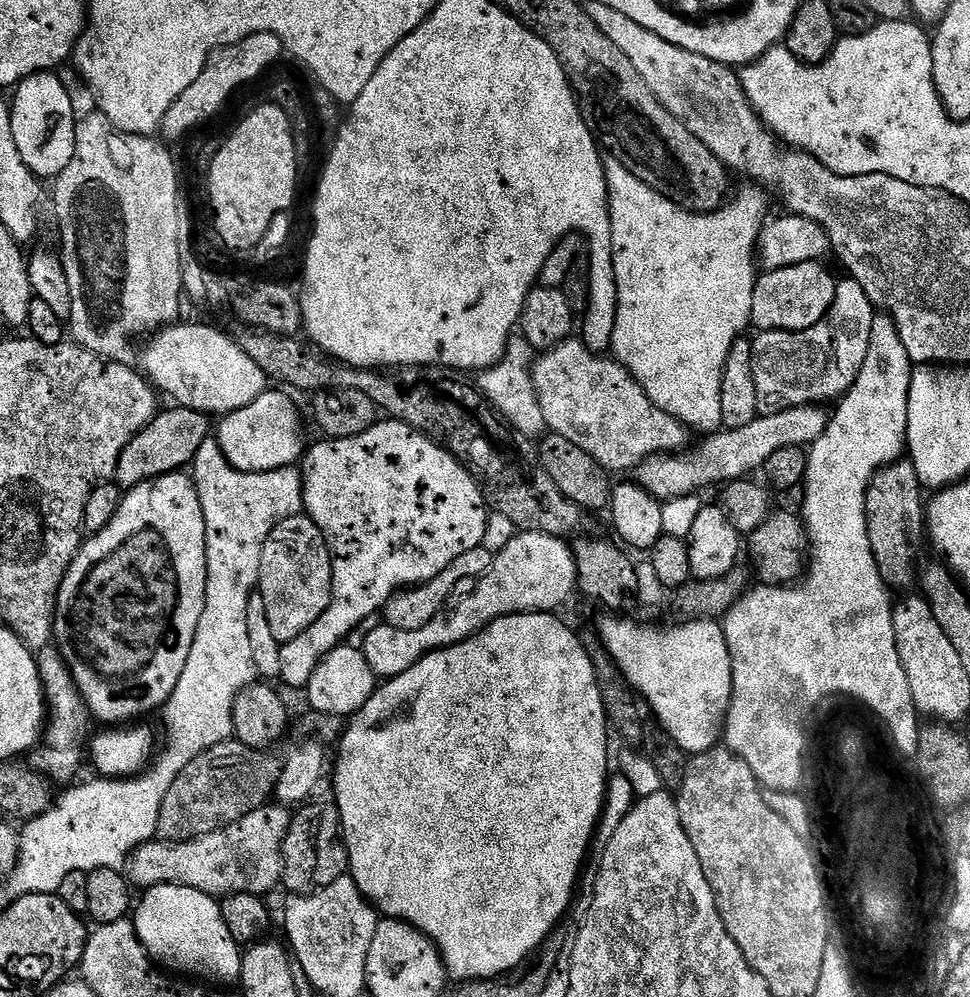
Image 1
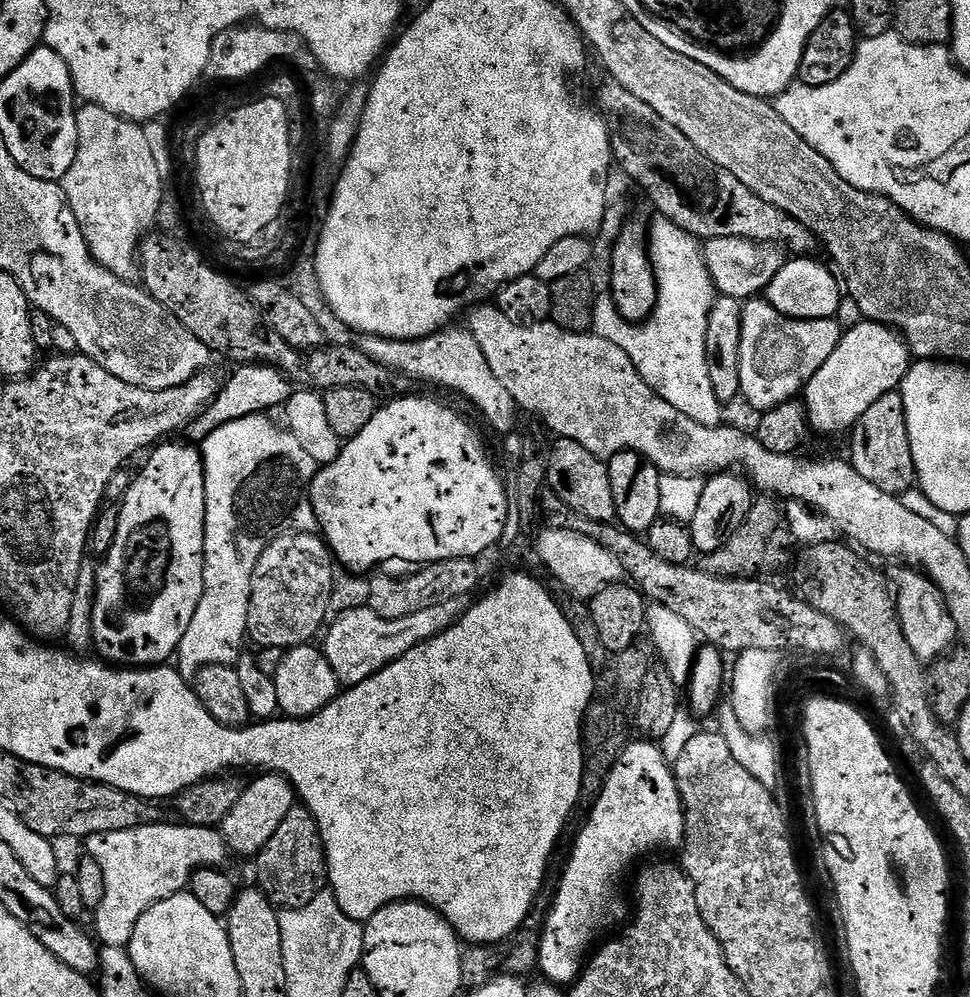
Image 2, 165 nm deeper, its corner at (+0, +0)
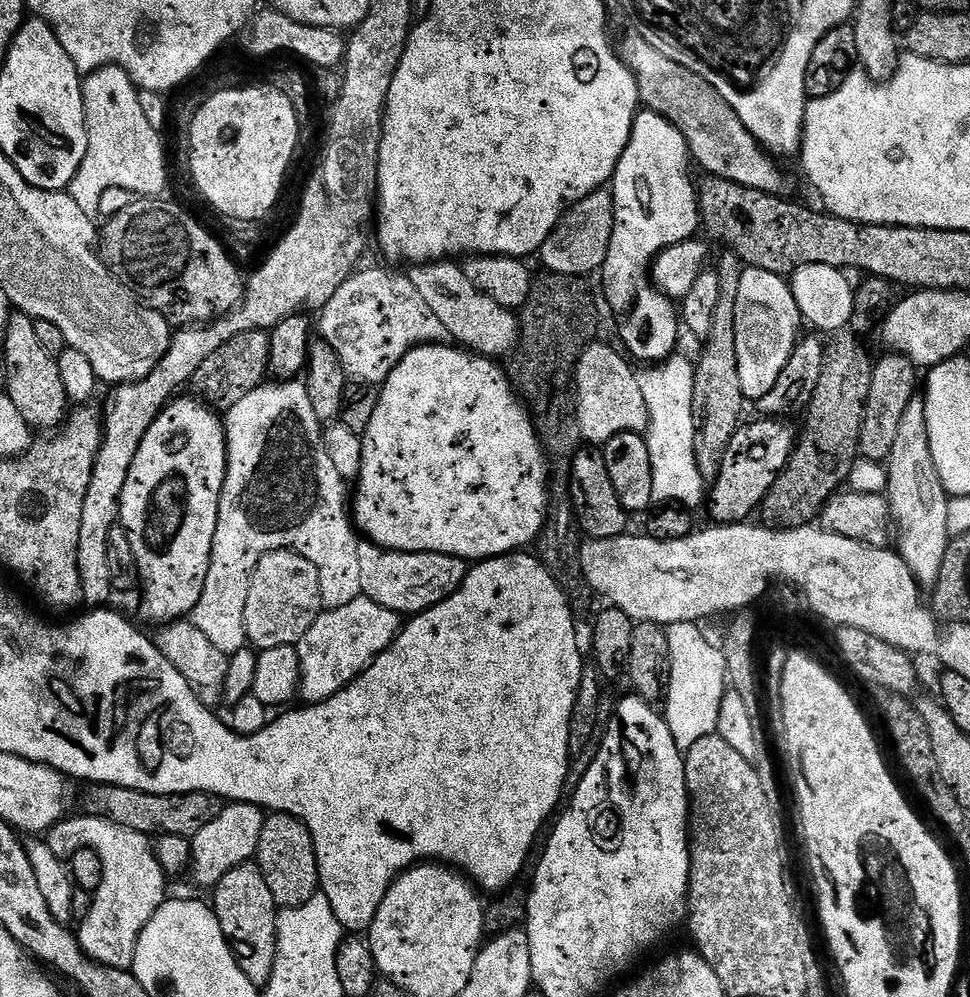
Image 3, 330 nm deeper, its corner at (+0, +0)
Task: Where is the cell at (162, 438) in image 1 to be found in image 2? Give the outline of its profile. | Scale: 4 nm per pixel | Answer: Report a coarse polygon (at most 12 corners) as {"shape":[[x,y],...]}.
{"shape":[[241,364],[188,423],[203,445],[226,422],[272,414],[293,381],[268,364]]}

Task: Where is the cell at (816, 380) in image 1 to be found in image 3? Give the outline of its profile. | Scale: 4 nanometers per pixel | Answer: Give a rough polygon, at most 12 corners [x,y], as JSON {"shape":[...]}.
{"shape":[[745,267],[734,335],[745,401],[774,390],[802,317],[791,283]]}

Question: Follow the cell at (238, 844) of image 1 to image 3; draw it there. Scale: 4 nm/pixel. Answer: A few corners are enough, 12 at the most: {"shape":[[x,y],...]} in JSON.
{"shape":[[106,818],[48,829],[65,862],[102,858],[80,949],[131,969],[166,899],[153,841]]}

